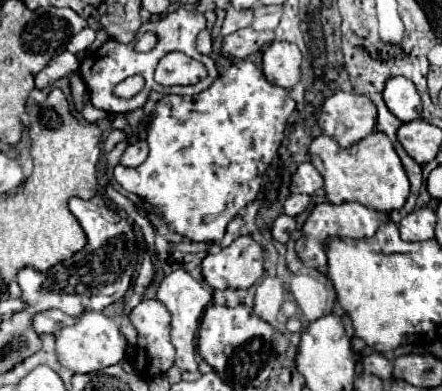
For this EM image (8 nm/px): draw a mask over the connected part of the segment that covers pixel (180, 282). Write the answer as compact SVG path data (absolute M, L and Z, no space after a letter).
M177 269L173 273L169 273L163 283L157 289L157 299L169 309L171 313L171 343L177 349L177 357L175 357L175 365L181 371L191 371L197 373L197 361L195 361L195 333L199 329L199 321L201 315L205 311L205 307L209 305L209 301L213 299L213 289L209 285L203 285L199 281L195 281L185 269Z

